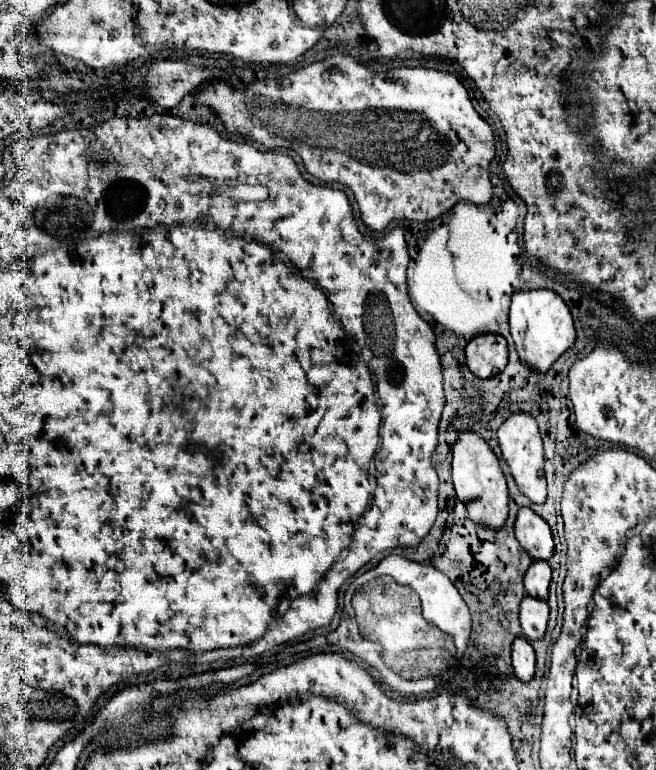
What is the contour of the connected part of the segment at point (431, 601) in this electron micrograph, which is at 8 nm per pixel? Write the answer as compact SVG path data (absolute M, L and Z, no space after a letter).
M390 554L386 558L382 558L380 562L390 562L390 570L386 570L386 574L390 572L392 578L396 578L396 582L400 584L408 584L410 588L414 588L420 596L420 602L422 602L422 610L424 610L424 618L428 618L430 622L434 622L442 632L450 634L454 638L454 644L456 644L456 654L464 654L466 650L466 642L470 638L470 612L468 612L468 606L466 602L462 600L460 592L456 590L456 586L452 584L452 580L440 572L438 568L430 566L430 564L418 564L418 562L412 562L404 556L396 556L396 554Z

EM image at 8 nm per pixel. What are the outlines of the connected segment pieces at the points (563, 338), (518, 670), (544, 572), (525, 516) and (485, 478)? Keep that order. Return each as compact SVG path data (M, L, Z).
M554 290L514 292L512 304L510 304L510 330L512 330L512 338L516 342L516 350L518 350L522 364L542 374L576 340L576 330L574 330L570 308Z
M516 638L514 646L512 646L512 666L514 666L514 674L522 680L522 682L530 682L534 676L534 648L530 646L530 642L526 638Z
M532 562L524 576L524 588L528 596L548 600L548 584L550 584L550 564L548 562Z
M520 508L514 530L518 542L534 560L550 560L550 556L554 554L554 540L550 534L550 526L548 522L544 522L544 518L540 518L530 508Z
M464 430L456 436L456 442L450 446L450 452L452 452L452 480L456 496L464 502L474 522L498 530L508 516L508 488L496 454L488 446L486 438L470 430Z

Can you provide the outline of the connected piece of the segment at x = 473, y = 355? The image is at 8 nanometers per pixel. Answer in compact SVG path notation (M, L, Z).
M480 334L466 344L466 364L480 378L492 378L506 368L508 348L498 334Z

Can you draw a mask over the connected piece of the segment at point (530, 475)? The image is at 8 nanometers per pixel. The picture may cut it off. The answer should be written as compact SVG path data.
M524 412L512 414L498 428L498 442L500 442L500 448L502 448L502 456L506 458L520 492L524 496L528 496L534 504L544 504L544 500L546 500L546 478L544 478L544 472L542 472L544 448L542 448L542 438L540 438L536 420L530 414L524 414Z

